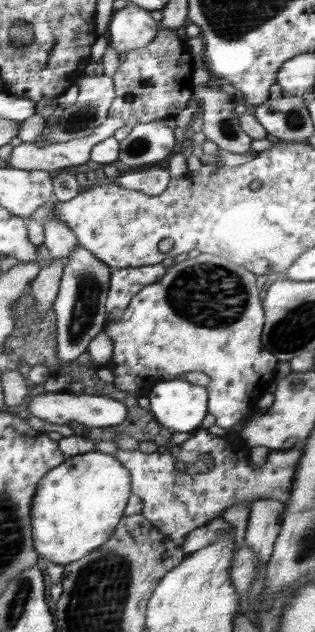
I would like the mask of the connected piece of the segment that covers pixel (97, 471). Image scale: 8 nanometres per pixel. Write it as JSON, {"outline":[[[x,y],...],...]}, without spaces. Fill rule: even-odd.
{"outline":[[[92,451],[66,458],[58,468],[50,471],[46,480],[40,480],[34,495],[34,544],[43,559],[52,564],[66,565],[81,560],[102,546],[128,509],[130,478],[129,469],[121,461],[110,454]]]}

